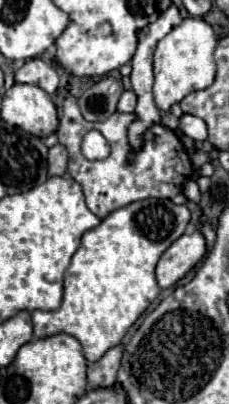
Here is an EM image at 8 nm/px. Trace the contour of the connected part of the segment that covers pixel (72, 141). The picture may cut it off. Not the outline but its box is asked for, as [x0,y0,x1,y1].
[57,99,193,219]

